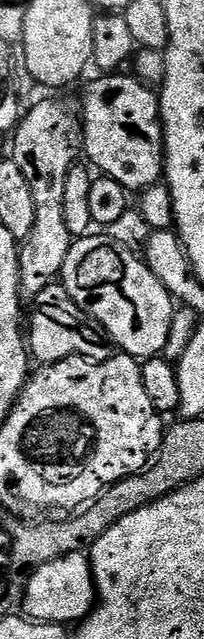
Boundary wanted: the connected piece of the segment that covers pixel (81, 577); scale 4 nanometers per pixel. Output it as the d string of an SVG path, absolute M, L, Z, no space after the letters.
M72 552L35 569L28 580L22 610L26 618L35 622L77 623L92 612L96 600L91 559L84 552Z

